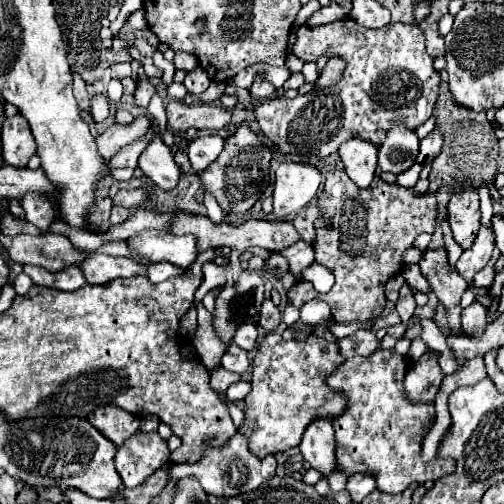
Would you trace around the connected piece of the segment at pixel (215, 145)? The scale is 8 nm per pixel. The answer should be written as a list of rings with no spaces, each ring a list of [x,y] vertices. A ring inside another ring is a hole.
[[[198,136],[188,142],[186,152],[192,156],[192,166],[202,172],[204,168],[208,168],[208,164],[218,158],[222,148],[224,140],[220,136]]]

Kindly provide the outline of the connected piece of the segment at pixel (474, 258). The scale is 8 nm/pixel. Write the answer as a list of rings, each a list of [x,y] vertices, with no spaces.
[[[482,226],[472,248],[464,250],[460,260],[456,262],[456,270],[460,272],[460,276],[466,282],[472,282],[472,278],[488,264],[492,250],[494,250],[494,232],[492,232],[492,228]]]

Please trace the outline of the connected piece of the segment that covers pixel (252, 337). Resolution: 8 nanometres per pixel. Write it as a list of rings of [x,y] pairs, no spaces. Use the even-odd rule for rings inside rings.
[[[240,324],[240,326],[236,328],[234,342],[236,342],[240,348],[244,348],[244,350],[250,352],[250,350],[254,348],[254,344],[256,344],[256,336],[258,336],[256,324]]]

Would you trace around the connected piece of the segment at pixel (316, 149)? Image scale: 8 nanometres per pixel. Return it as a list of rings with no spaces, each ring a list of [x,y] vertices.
[[[342,18],[318,28],[302,26],[296,32],[296,44],[294,44],[294,56],[302,62],[316,62],[320,56],[328,58],[328,50],[334,52],[330,56],[338,56],[346,62],[342,80],[324,90],[316,90],[312,94],[300,94],[296,98],[276,96],[272,100],[264,100],[260,106],[254,108],[256,120],[262,128],[262,132],[278,146],[282,154],[316,154],[316,156],[330,156],[338,150],[342,142],[346,142],[352,136],[360,136],[374,146],[380,146],[396,122],[408,124],[408,128],[416,130],[422,122],[426,122],[432,116],[438,88],[440,88],[440,74],[434,70],[434,58],[426,52],[426,40],[424,32],[416,24],[388,24],[380,30],[364,30],[356,26],[350,18]]]

